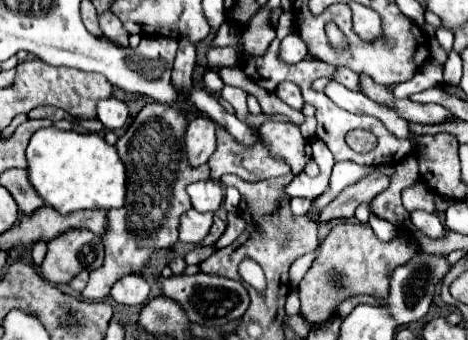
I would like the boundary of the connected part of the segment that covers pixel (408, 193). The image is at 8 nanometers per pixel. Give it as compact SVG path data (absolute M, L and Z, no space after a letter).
M413 183L411 187L403 189L403 205L405 209L429 209L435 211L435 193L427 189L423 183Z

